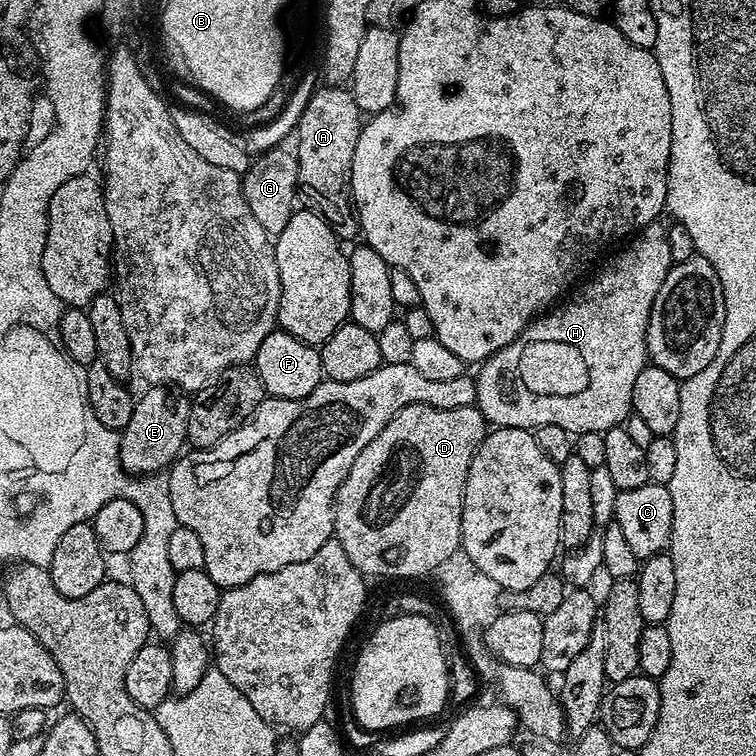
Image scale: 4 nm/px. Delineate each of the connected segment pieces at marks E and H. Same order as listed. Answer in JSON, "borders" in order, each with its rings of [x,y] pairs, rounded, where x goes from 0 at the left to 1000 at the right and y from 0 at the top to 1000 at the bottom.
{"borders":[[[[201,511],[190,517],[196,519],[183,524],[172,558],[157,573],[163,618],[183,631],[216,626],[245,597],[249,581],[250,530],[231,529],[217,511]]],[[[864,294],[824,324],[825,333],[820,333],[810,344],[810,354],[804,354],[800,360],[794,360],[778,377],[772,381],[769,392],[758,394],[753,402],[742,401],[739,405],[731,406],[729,410],[721,411],[709,419],[698,433],[693,434],[685,442],[685,447],[680,447],[680,452],[675,452],[664,463],[659,463],[653,470],[647,471],[644,476],[634,483],[632,491],[628,493],[630,504],[630,533],[628,538],[634,540],[640,554],[647,562],[659,566],[696,566],[708,569],[717,563],[743,563],[743,569],[758,574],[769,571],[803,571],[804,567],[812,566],[827,560],[825,554],[833,550],[836,545],[836,522],[839,521],[839,505],[844,500],[844,495],[854,485],[857,476],[857,422],[862,414],[862,401],[865,394],[870,394],[870,384],[876,378],[876,373],[881,373],[881,362],[890,352],[889,337],[886,336],[886,320],[884,319],[884,302],[873,294]]]]}

